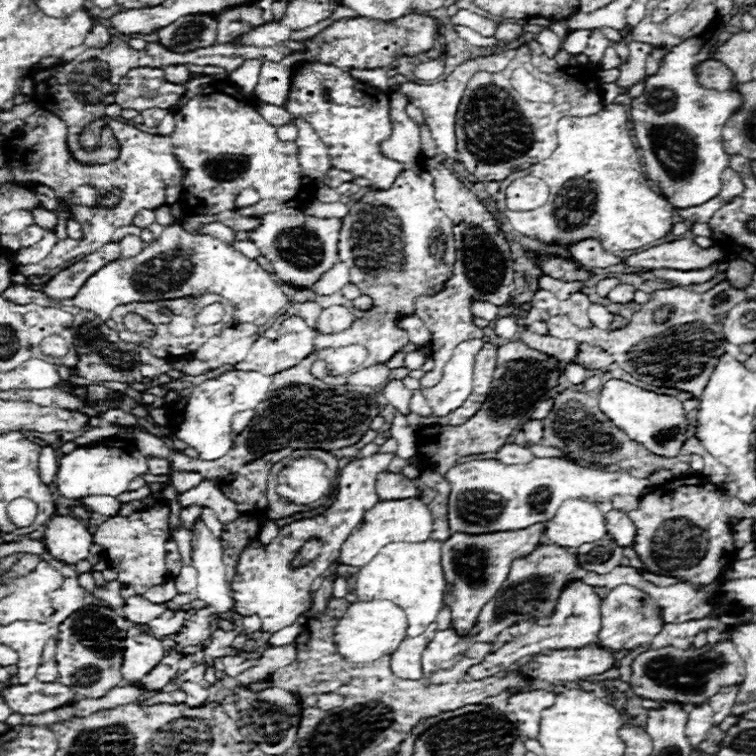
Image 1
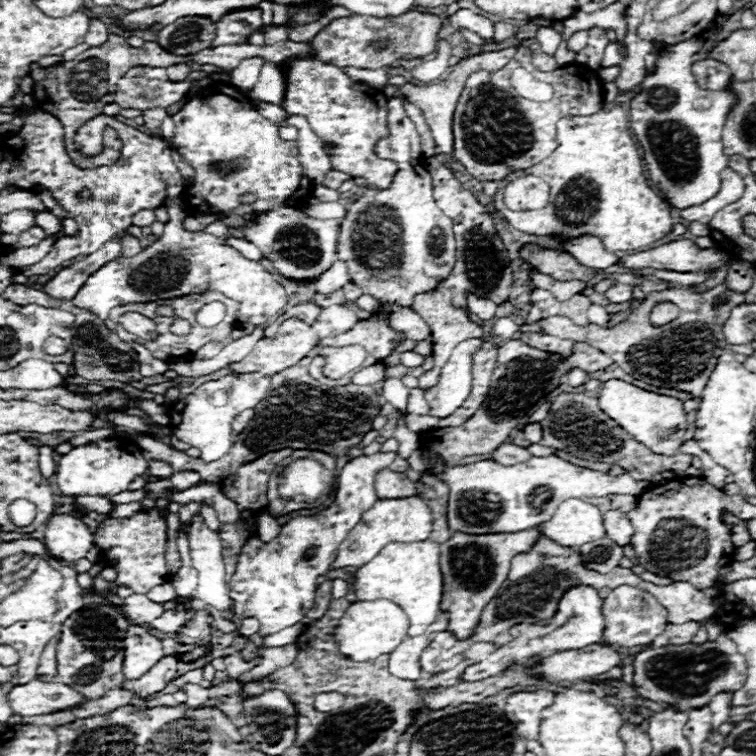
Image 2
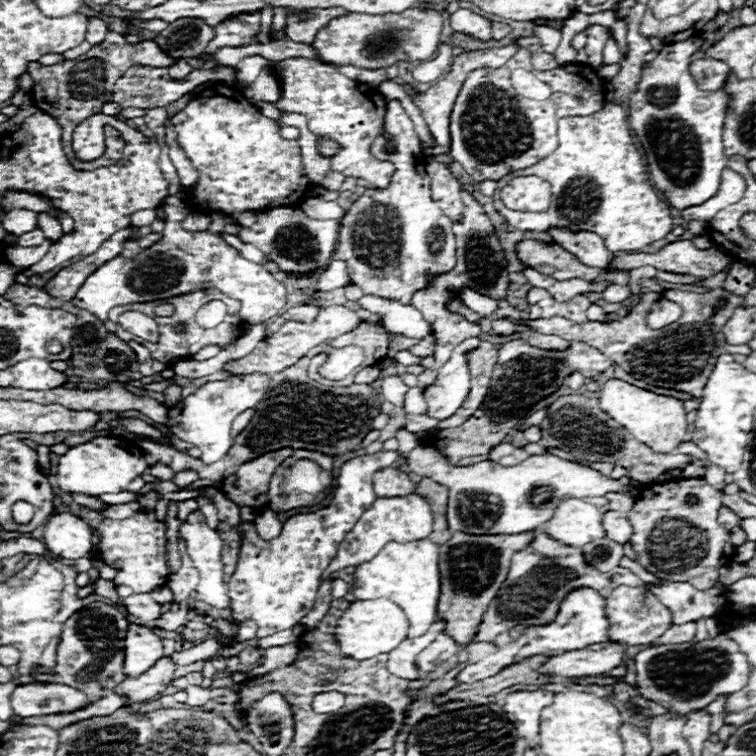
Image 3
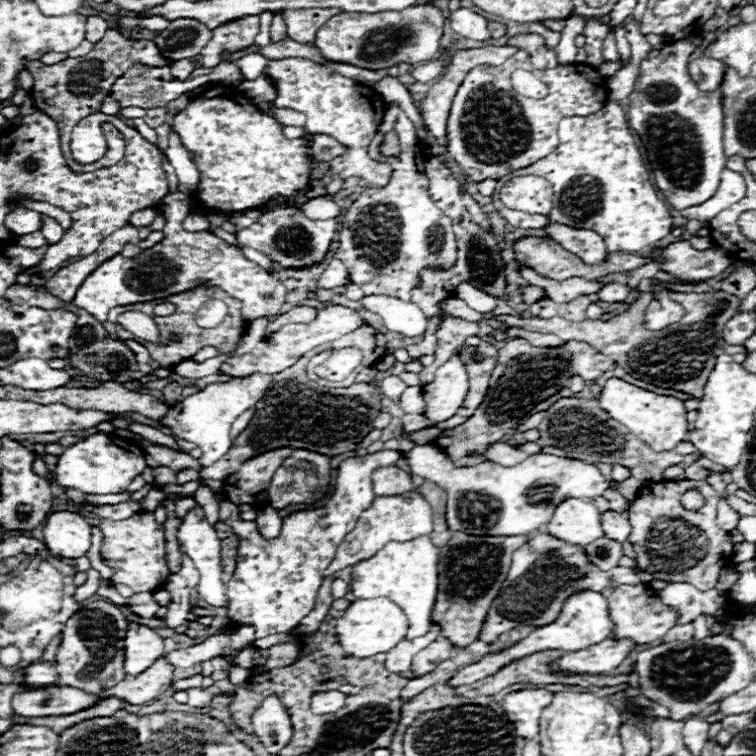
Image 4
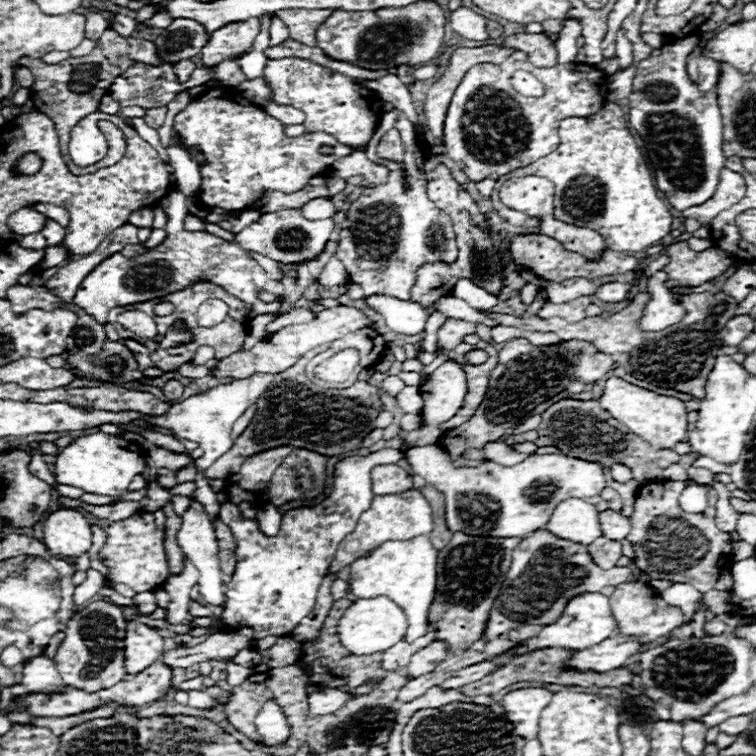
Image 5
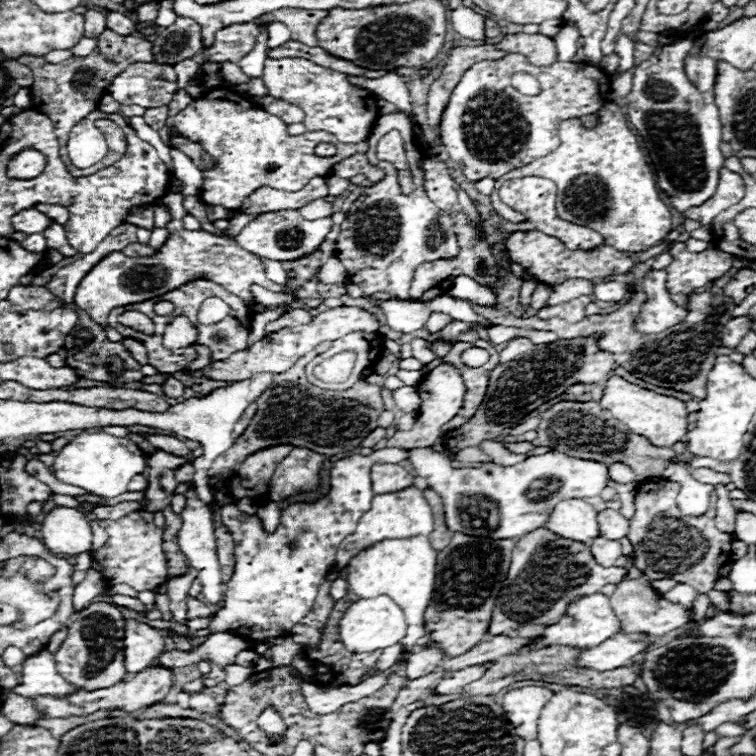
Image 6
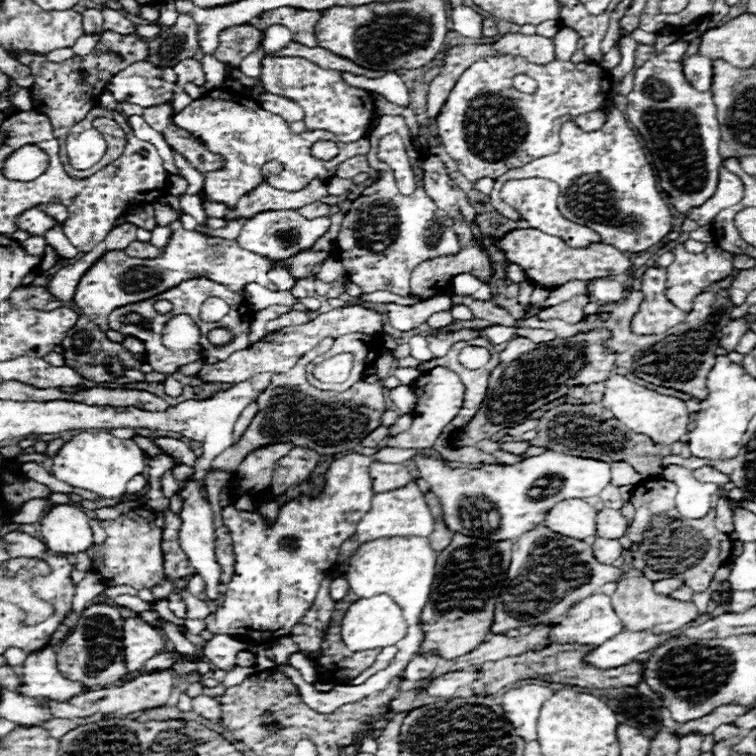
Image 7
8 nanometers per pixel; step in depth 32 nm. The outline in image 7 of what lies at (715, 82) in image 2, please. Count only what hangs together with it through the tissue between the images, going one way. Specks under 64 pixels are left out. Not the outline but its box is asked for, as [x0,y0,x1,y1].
[682,54,712,90]

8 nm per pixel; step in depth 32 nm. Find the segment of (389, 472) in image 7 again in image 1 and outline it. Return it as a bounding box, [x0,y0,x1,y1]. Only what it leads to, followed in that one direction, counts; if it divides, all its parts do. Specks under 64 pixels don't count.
[376,470,418,500]

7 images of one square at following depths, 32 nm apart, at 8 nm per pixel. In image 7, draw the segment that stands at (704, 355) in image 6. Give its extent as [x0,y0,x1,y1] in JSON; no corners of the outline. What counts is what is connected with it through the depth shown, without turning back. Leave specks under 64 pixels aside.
[444,286,734,400]

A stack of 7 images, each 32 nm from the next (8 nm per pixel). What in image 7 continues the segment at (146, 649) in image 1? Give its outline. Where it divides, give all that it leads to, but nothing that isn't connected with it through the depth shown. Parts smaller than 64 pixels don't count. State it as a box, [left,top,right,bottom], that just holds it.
[124,618,164,672]

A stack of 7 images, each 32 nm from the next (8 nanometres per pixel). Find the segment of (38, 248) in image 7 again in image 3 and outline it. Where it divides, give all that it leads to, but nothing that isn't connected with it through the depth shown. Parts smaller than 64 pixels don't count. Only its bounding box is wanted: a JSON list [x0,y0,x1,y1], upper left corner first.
[18,228,46,246]

